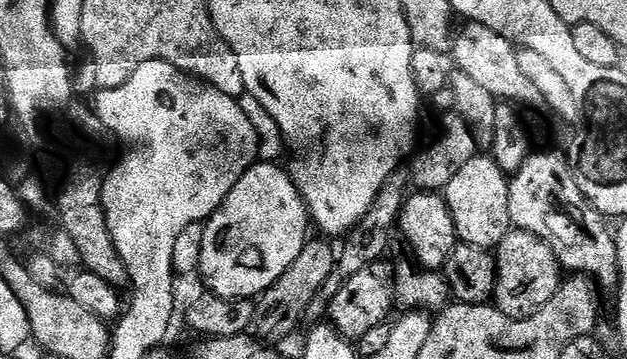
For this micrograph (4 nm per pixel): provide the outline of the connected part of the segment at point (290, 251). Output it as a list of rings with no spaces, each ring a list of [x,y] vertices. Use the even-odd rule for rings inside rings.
[[[255,162],[232,185],[228,197],[204,223],[203,249],[197,273],[201,275],[205,290],[212,295],[225,299],[254,299],[272,286],[300,257],[300,249],[304,249],[308,238],[308,212],[302,194],[290,177],[289,170],[277,167],[274,163]]]

